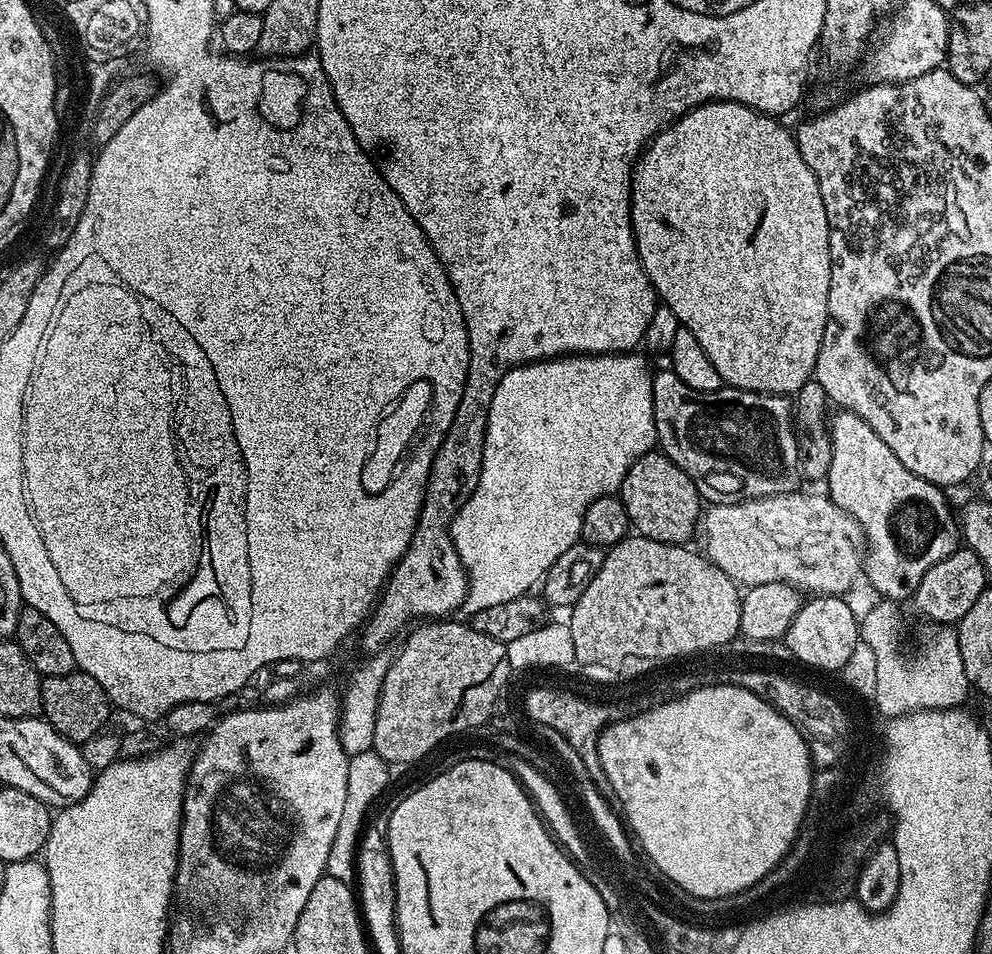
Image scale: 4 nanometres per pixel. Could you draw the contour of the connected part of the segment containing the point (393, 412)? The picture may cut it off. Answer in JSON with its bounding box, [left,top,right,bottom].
[362,381,434,494]

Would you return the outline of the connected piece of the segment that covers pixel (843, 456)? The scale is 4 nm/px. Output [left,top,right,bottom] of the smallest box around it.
[826,410,961,602]

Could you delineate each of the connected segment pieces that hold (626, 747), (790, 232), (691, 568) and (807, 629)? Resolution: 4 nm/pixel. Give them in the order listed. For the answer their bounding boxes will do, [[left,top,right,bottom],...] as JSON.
[[597,682,814,899],[632,100,832,398],[566,534,741,666],[782,595,861,673]]

